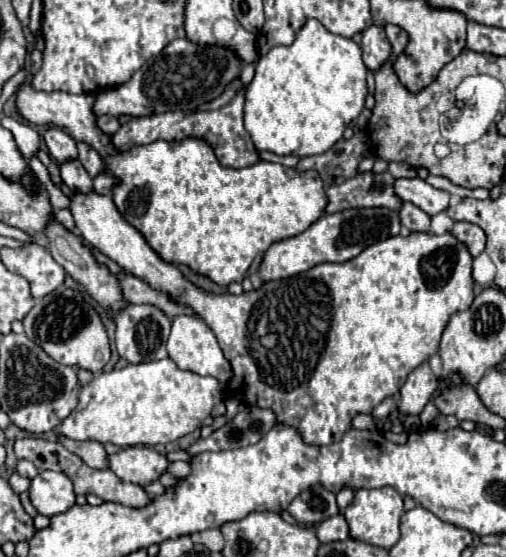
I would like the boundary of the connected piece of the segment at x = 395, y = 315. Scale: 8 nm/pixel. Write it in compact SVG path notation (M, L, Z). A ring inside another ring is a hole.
M72 191L70 211L78 233L92 247L132 275L146 279L152 287L190 305L196 315L208 323L234 369L230 395L248 405L270 407L278 415L278 423L296 427L310 445L330 445L338 441L352 427L350 421L354 415L370 413L386 397L396 395L406 377L438 353L440 335L450 315L466 311L474 299L472 255L450 231L444 235L412 231L408 237L388 237L372 243L350 261L320 263L300 275L264 283L250 293L214 295L186 281L176 265L162 261L142 233L122 219L112 195Z

